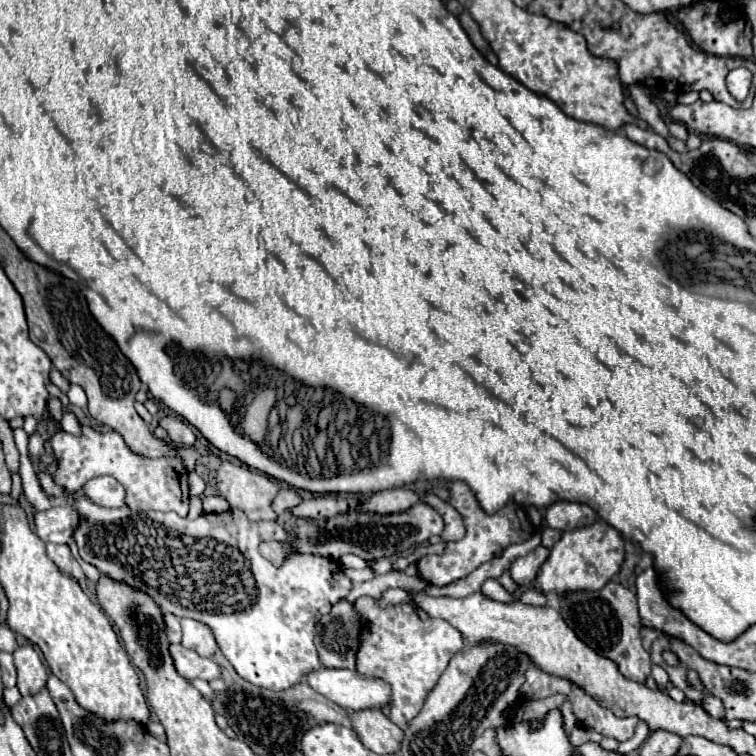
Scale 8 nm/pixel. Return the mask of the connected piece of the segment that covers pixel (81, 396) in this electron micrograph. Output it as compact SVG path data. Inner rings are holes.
M70 386L70 390L68 390L68 400L70 400L70 404L74 404L74 406L86 408L86 394L84 394L84 390L82 390L80 386Z

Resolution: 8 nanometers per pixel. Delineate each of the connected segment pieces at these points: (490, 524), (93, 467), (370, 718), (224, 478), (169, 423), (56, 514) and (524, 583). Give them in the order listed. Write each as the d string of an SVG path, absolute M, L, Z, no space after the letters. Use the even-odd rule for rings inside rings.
M452 482L450 484L450 506L458 510L458 514L464 518L466 522L466 536L462 540L456 542L448 542L444 554L436 556L436 554L428 554L418 562L418 574L428 582L428 584L436 584L436 586L444 586L452 580L464 578L470 572L474 572L478 566L482 566L484 562L490 562L494 558L496 552L502 552L508 544L516 544L516 542L524 542L532 536L534 526L530 524L524 508L516 502L508 502L504 508L500 508L494 514L486 514L478 500L476 494L470 490L470 486L466 482Z
M80 426L82 432L76 436L76 434L70 434L70 432L56 432L52 438L50 438L50 446L54 450L54 456L58 460L58 470L54 472L54 480L64 486L68 492L76 492L84 486L84 482L88 478L94 478L94 476L100 476L100 474L110 474L114 476L126 490L126 506L130 510L172 510L180 516L186 516L188 514L188 486L186 482L182 482L180 478L180 472L186 472L180 464L180 458L178 456L162 456L162 458L144 458L140 454L134 454L126 442L122 440L122 436L114 430L110 432L98 432L90 426Z
M360 710L348 714L360 742L376 754L392 754L400 750L404 732L382 710Z
M222 462L216 472L216 488L228 500L230 508L240 508L252 522L278 518L270 508L278 486L260 471L245 464Z
M166 416L166 418L160 418L158 420L158 426L162 426L168 434L170 434L170 440L174 444L184 444L184 446L192 446L196 436L192 432L192 428L178 416Z
M72 506L50 508L46 512L34 514L34 532L42 542L56 542L56 544L70 544L72 542L72 528L78 522L76 510Z
M538 546L538 548L534 548L532 552L528 552L526 556L516 558L514 564L510 566L512 580L514 580L518 586L528 588L528 586L536 580L538 572L540 572L540 566L548 560L548 556L550 556L550 550L548 550L546 546Z

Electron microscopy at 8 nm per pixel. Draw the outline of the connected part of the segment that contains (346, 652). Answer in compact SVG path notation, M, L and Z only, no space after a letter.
M340 600L336 606L332 606L332 612L324 618L320 618L320 626L316 626L316 648L320 654L320 660L324 666L330 668L352 668L354 666L354 654L356 654L356 638L362 622L358 614L354 612L352 604L346 600Z

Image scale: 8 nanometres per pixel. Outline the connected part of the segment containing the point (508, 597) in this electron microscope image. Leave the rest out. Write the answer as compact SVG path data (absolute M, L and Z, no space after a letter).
M486 580L484 586L482 586L482 594L488 596L490 600L496 600L496 602L506 602L506 604L508 604L508 602L514 602L512 594L508 594L508 592L504 590L504 586L498 584L498 580Z

